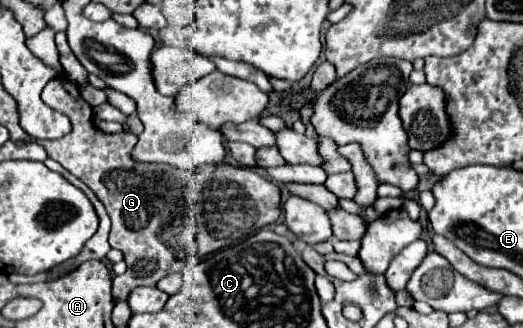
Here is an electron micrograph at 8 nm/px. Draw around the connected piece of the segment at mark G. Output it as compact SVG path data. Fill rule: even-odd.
M53 78L45 86L41 100L69 116L73 126L69 136L41 142L49 158L81 178L111 216L109 244L123 252L127 264L127 272L113 278L115 300L127 300L133 288L157 286L167 274L181 272L189 256L189 244L195 244L195 256L205 256L255 234L281 214L277 184L249 168L219 164L191 172L167 164L135 164L129 152L137 142L137 134L129 130L107 134L95 128L91 106L83 100L79 86L65 78Z

